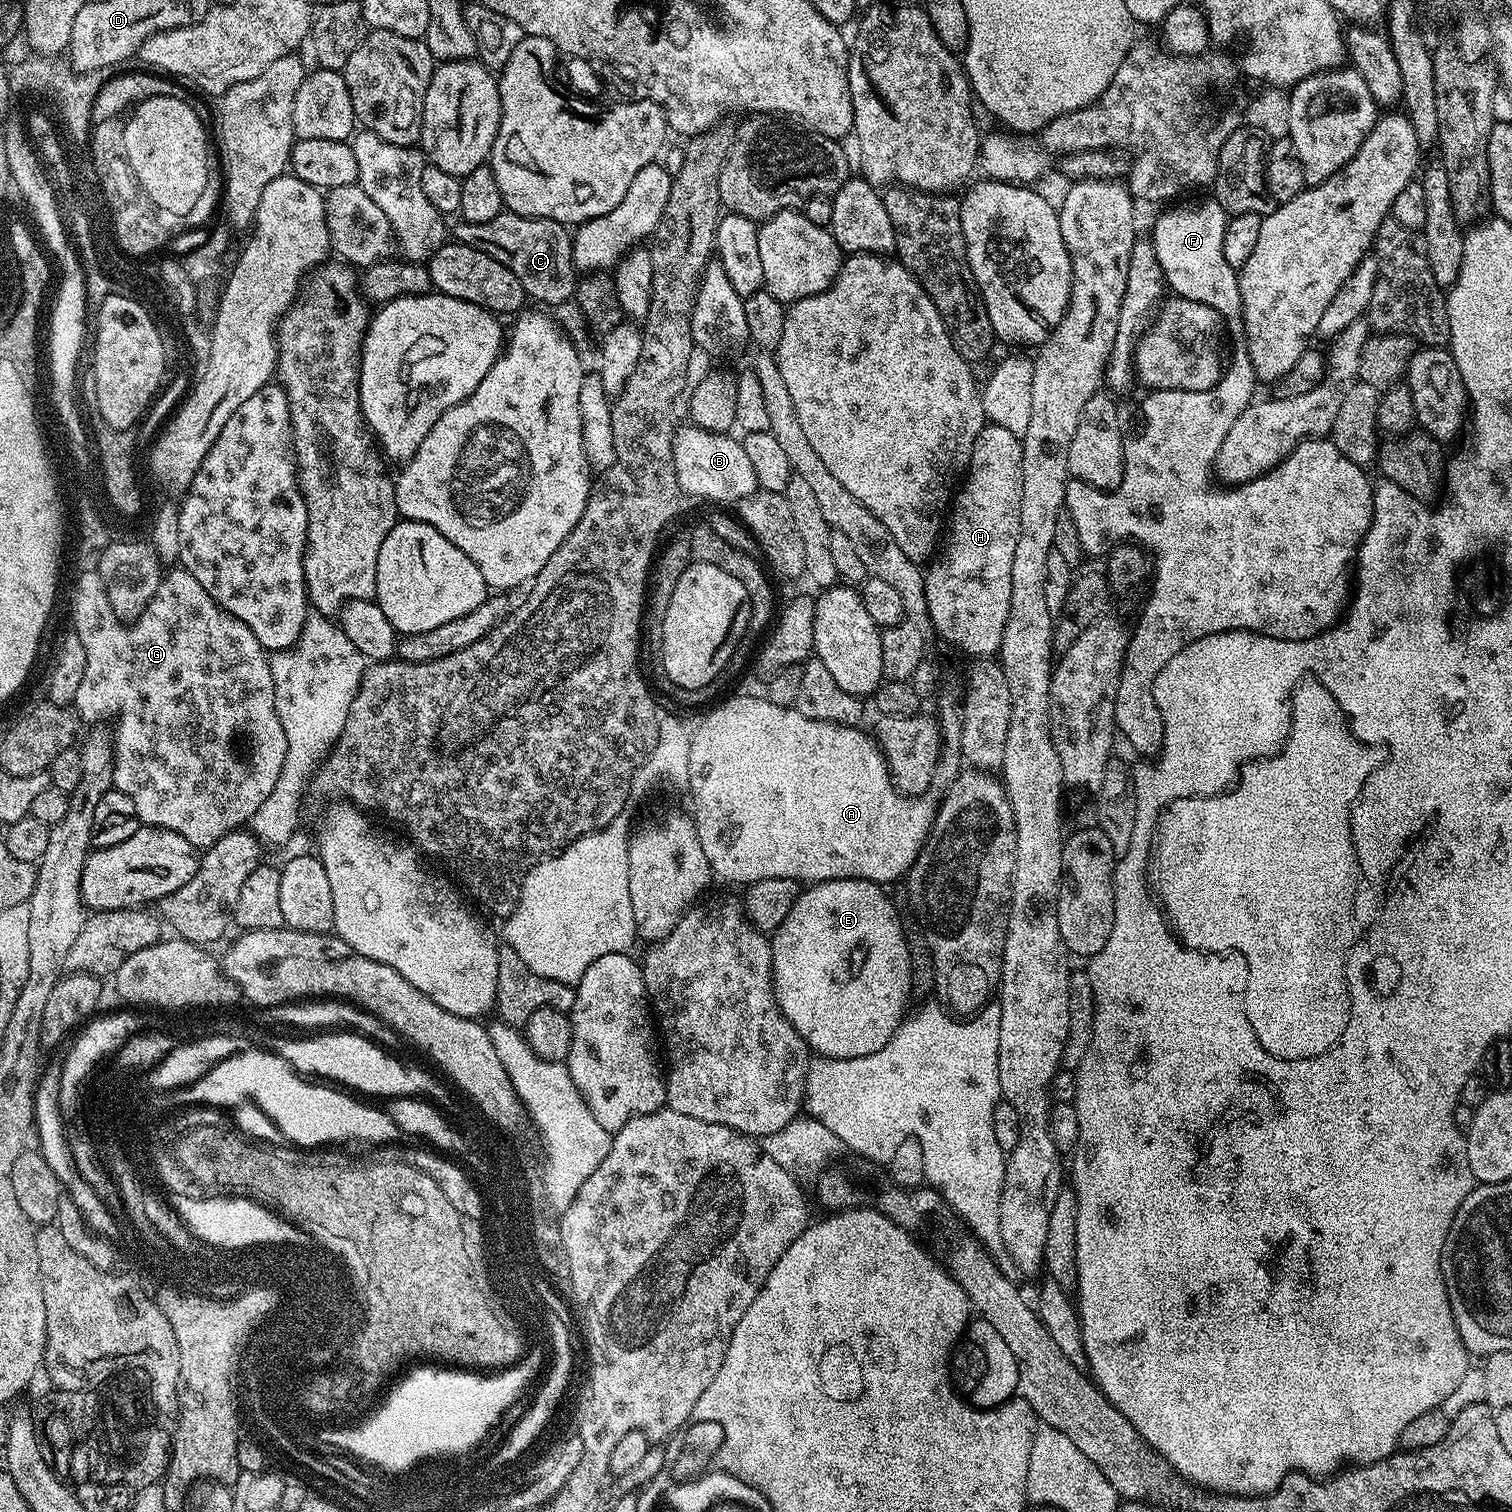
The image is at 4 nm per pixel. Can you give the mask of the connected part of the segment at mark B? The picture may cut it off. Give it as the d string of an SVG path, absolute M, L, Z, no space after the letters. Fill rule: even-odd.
M695 426L687 427L681 432L679 429L672 438L674 470L684 494L689 497L701 496L716 504L736 506L740 500L753 496L758 491L754 466L739 439L735 440L732 434L711 432Z

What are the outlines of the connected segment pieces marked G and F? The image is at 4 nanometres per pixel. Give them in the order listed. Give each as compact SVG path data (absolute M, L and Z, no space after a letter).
M179 566L173 567L169 572L172 573L169 576L167 573L161 579L152 600L139 617L129 623L132 624L129 628L111 608L107 586L99 573L94 572L80 579L79 589L70 602L71 627L78 634L78 638L82 638L82 646L86 646L86 670L82 670L82 682L78 686L74 711L85 725L96 724L99 720L116 719L116 736L111 737L115 751L112 787L115 791L126 794L130 802L134 802L134 810L138 810L141 825L174 830L198 850L207 850L227 832L235 832L241 826L247 825L258 806L262 806L262 802L270 798L270 790L274 790L274 782L278 782L278 776L282 774L282 762L286 762L286 732L282 730L282 722L278 722L274 706L274 678L270 674L270 656L262 642L258 642L254 630L250 630L250 626L238 622L238 618L218 607L214 598L210 598L206 590L198 586L198 578L194 578L194 574Z
M1210 196L1198 202L1180 203L1184 202L1178 202L1167 207L1170 209L1164 211L1157 218L1152 233L1150 233L1155 256L1158 258L1159 265L1162 266L1165 283L1177 297L1194 300L1210 306L1221 318L1225 328L1226 326L1228 328L1232 342L1231 362L1248 366L1250 365L1250 354L1244 334L1244 303L1241 298L1239 275L1226 262L1226 256L1222 253L1225 226L1228 221L1227 212L1217 200Z

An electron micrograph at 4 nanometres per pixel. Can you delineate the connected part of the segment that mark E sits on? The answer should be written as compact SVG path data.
M868 880L813 883L801 891L785 920L771 933L772 986L776 989L776 1004L817 1057L849 1060L874 1054L890 1042L909 1011L908 998L913 995L910 954L898 908L888 901L884 892L887 891L881 885Z

